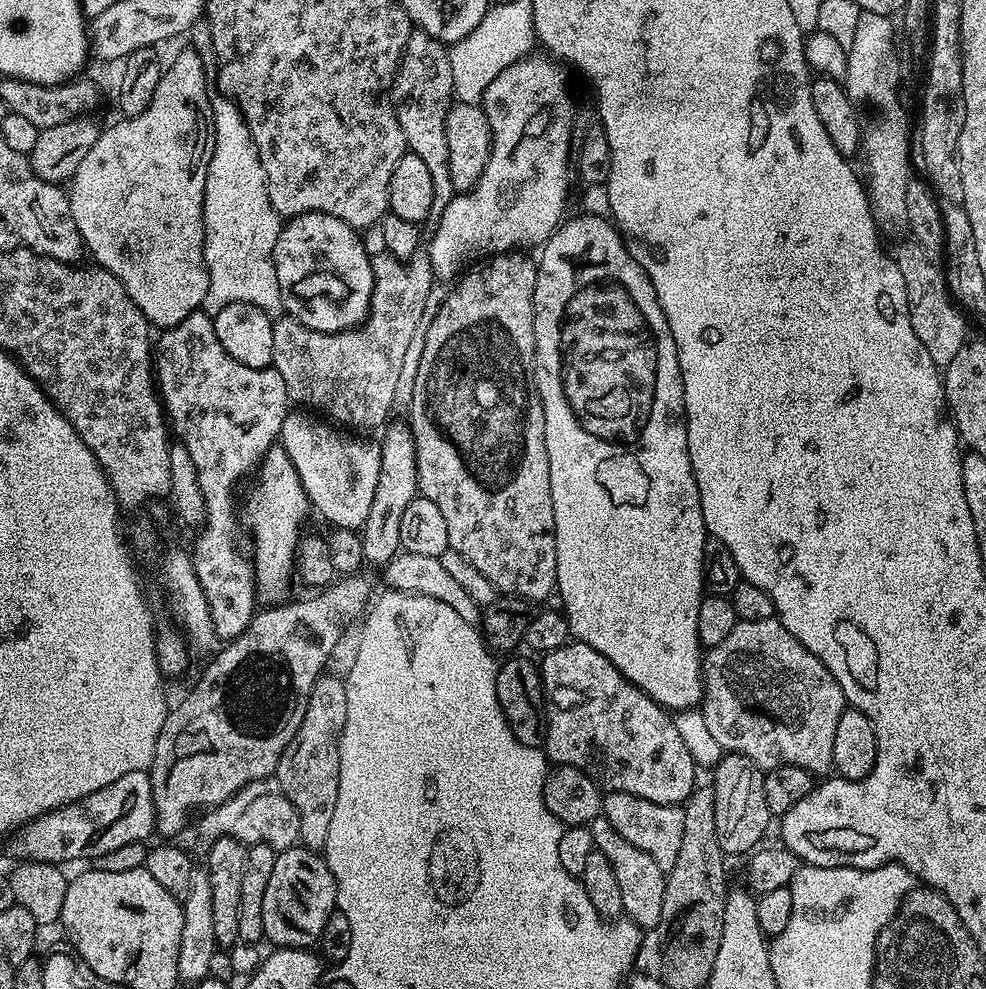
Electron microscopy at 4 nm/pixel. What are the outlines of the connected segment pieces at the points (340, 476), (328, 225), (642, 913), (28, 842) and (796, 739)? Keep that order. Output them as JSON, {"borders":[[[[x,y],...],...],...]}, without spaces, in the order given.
{"borders":[[[[304,410],[289,411],[282,422],[279,443],[286,450],[294,470],[298,470],[309,505],[315,511],[317,508],[333,524],[333,529],[363,529],[370,506],[374,506],[374,490],[378,490],[380,445],[359,440],[356,437],[359,435],[349,434],[315,415],[307,414],[312,415]]],[[[304,212],[293,216],[281,227],[272,251],[272,264],[278,274],[284,312],[299,324],[319,332],[346,332],[364,323],[372,306],[372,257],[366,254],[361,233],[342,218],[321,212]]],[[[604,815],[594,817],[590,827],[596,843],[596,851],[606,854],[610,866],[614,866],[614,878],[618,878],[618,890],[622,890],[623,915],[642,930],[659,929],[662,918],[665,872],[660,869],[658,862],[654,862],[654,858],[650,858],[650,854],[646,854],[644,850],[638,850],[638,846],[633,846],[631,842],[626,842],[626,838],[618,834],[618,830]]],[[[147,771],[122,774],[122,778],[110,782],[110,786],[102,786],[102,790],[94,790],[86,798],[76,800],[53,812],[43,812],[38,818],[29,820],[16,829],[12,840],[12,852],[21,861],[41,860],[47,864],[58,864],[67,860],[77,862],[94,862],[102,854],[110,854],[110,850],[118,850],[118,846],[126,846],[126,842],[144,842],[156,830],[156,811],[152,797],[152,778]]],[[[737,620],[725,640],[707,649],[702,660],[702,679],[704,721],[714,742],[718,742],[725,753],[742,754],[765,770],[790,766],[801,767],[811,774],[833,771],[834,734],[838,731],[838,718],[842,718],[846,707],[844,691],[834,674],[830,674],[830,670],[826,670],[826,666],[822,666],[822,662],[814,658],[779,620]]]]}

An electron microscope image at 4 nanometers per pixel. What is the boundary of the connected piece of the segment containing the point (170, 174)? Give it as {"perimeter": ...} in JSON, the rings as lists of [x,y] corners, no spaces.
{"perimeter":[[[185,46],[180,53],[172,60],[172,65],[165,67],[160,74],[160,81],[154,85],[151,89],[152,97],[148,100],[148,105],[137,114],[133,120],[120,120],[117,124],[112,124],[109,128],[105,127],[101,131],[98,142],[94,142],[94,146],[90,150],[90,154],[86,154],[86,158],[82,158],[82,166],[78,166],[75,176],[70,181],[70,199],[72,201],[72,217],[76,223],[76,228],[80,231],[80,238],[84,242],[85,249],[90,253],[99,267],[104,268],[110,274],[114,274],[114,278],[118,278],[122,282],[122,286],[126,286],[126,294],[130,294],[130,298],[134,298],[134,306],[138,306],[138,310],[142,310],[142,314],[148,319],[149,325],[153,329],[163,330],[165,328],[173,328],[178,326],[178,322],[182,322],[182,318],[186,318],[194,311],[197,311],[203,305],[204,299],[206,298],[206,290],[208,289],[208,267],[204,261],[204,191],[206,190],[206,174],[208,173],[208,157],[210,155],[210,145],[214,139],[214,133],[212,131],[212,96],[210,91],[208,92],[208,76],[210,80],[210,72],[206,69],[206,62],[198,55],[195,48],[191,46]]]}

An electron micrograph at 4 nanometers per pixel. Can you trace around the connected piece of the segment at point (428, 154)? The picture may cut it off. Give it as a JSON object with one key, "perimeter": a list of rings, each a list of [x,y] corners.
{"perimeter":[[[413,31],[400,58],[390,95],[408,151],[418,154],[430,170],[434,182],[434,205],[443,210],[454,195],[450,182],[450,150],[446,148],[446,120],[454,103],[454,70],[450,70],[448,48],[430,34]]]}

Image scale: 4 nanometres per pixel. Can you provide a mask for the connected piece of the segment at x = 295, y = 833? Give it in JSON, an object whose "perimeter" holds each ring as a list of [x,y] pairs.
{"perimeter":[[[275,778],[250,782],[226,802],[209,807],[207,811],[196,828],[196,840],[204,850],[211,848],[213,842],[221,840],[223,836],[234,838],[245,846],[265,844],[276,853],[293,847],[300,839],[298,810],[294,810],[290,798],[286,798],[282,786]]]}

